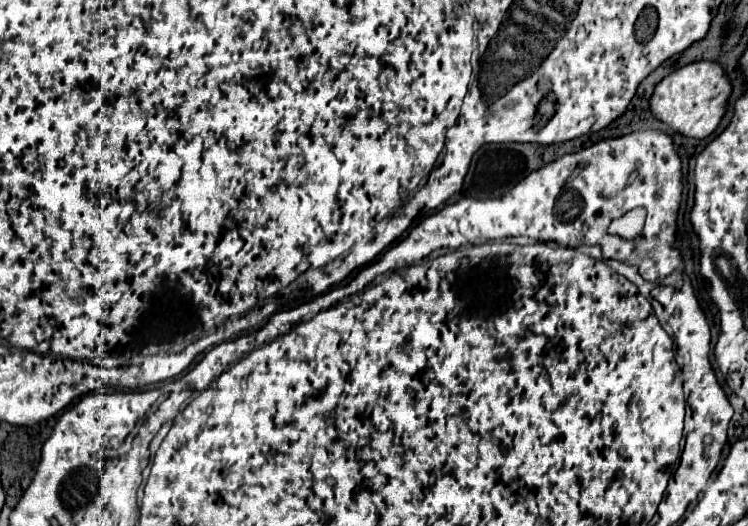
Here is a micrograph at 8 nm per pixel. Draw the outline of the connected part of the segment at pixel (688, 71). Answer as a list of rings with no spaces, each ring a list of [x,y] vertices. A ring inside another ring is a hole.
[[[701,60],[701,62],[691,62],[675,70],[667,78],[663,78],[653,90],[649,108],[659,122],[667,124],[675,132],[689,138],[707,138],[719,126],[729,94],[731,94],[731,84],[723,68],[715,62]]]

